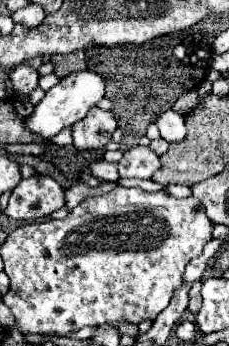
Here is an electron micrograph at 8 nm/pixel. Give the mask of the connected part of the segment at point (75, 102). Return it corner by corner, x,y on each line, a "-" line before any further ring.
77,71
63,77
55,87
51,87
45,97
35,105
33,113
25,117
25,129
41,139
55,137
61,129
73,127
73,123
81,121
91,107
95,107
105,95
105,79
93,71

